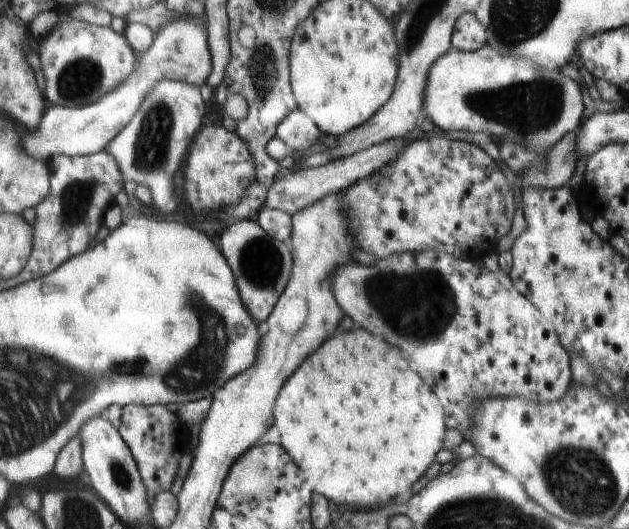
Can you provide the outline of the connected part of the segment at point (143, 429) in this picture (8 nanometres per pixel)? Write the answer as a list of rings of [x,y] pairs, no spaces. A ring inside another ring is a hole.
[[[127,404],[122,409],[122,425],[118,428],[122,438],[133,453],[140,468],[142,481],[148,490],[150,505],[162,491],[170,491],[179,470],[182,456],[186,452],[180,439],[183,422],[177,413],[170,412],[164,405]]]

